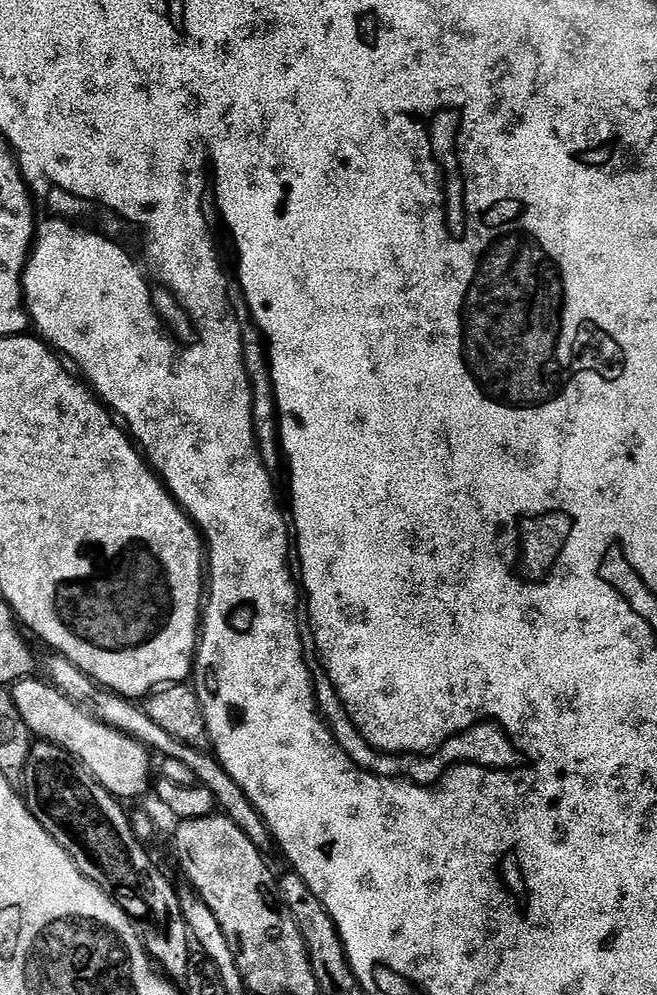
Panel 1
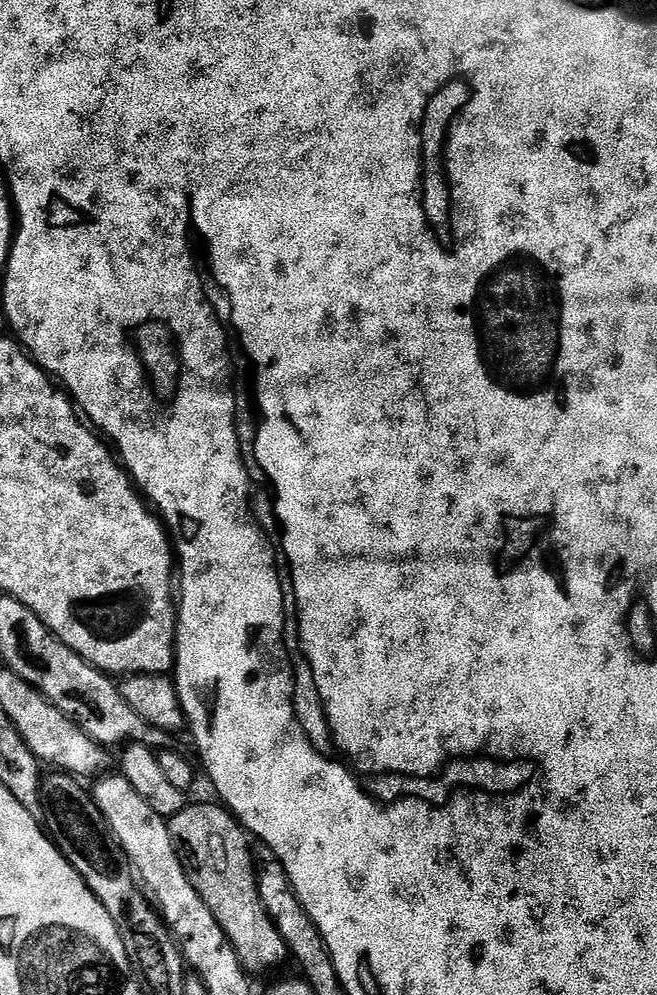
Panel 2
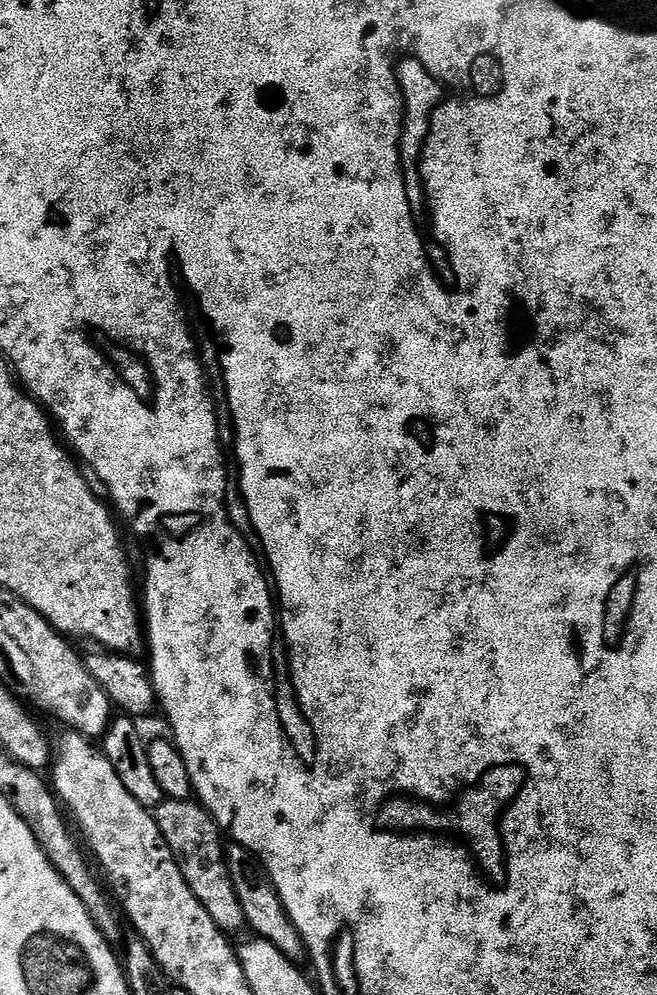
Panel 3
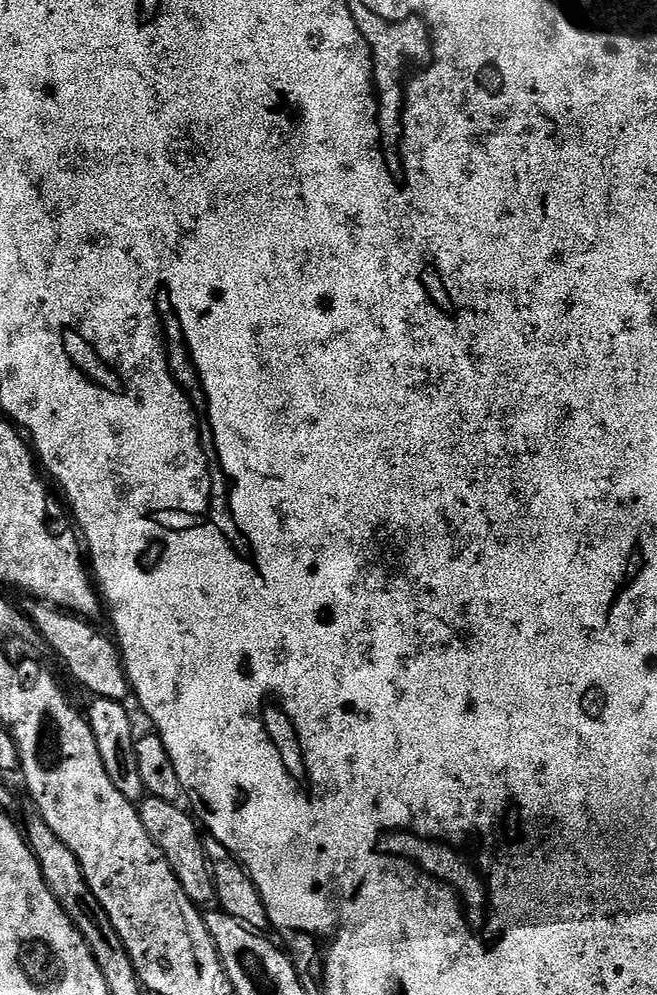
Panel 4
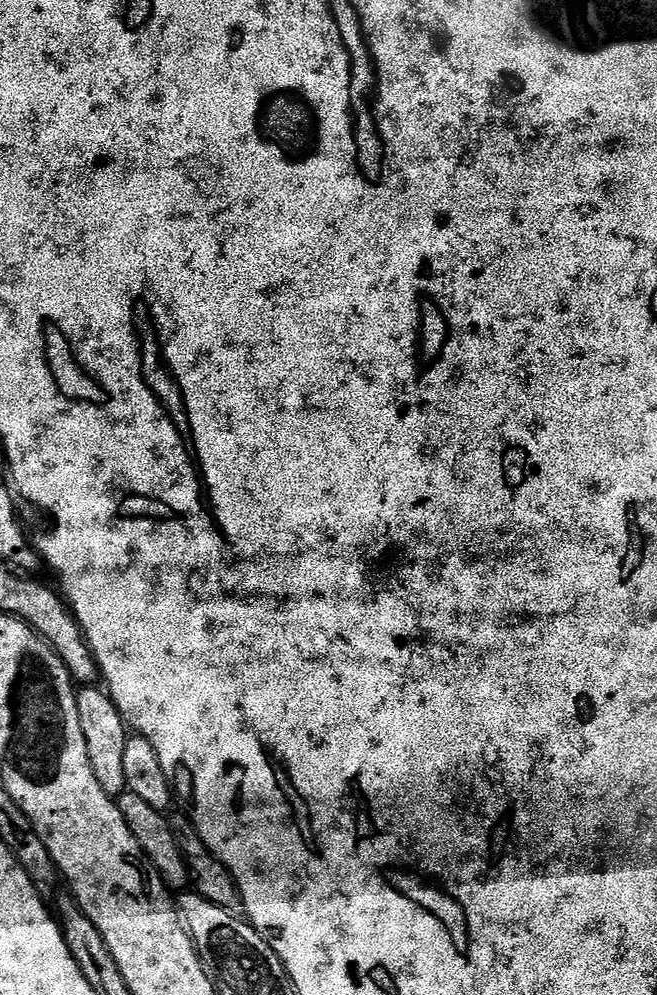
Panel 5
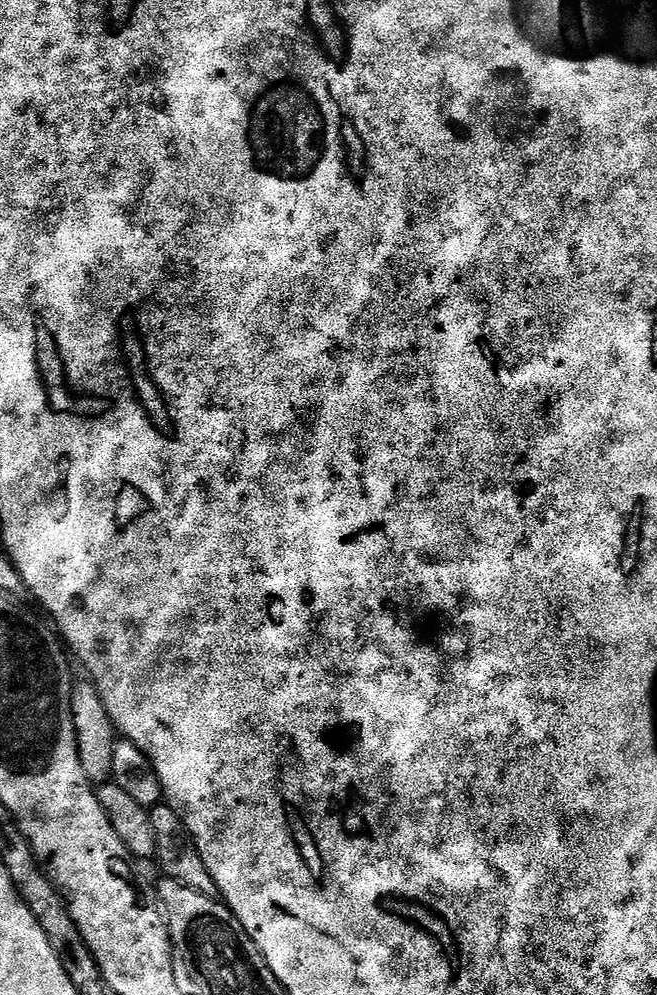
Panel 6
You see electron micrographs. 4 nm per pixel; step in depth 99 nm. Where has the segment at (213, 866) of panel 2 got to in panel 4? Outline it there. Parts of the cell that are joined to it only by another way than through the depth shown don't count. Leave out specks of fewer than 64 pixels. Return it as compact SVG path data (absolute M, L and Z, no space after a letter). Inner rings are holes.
M148 796L139 801L142 826L146 826L146 834L162 850L166 862L171 866L182 890L197 906L212 904L216 899L216 888L212 885L212 871L208 867L206 844L202 837L197 821L187 811L183 812L180 804L167 804L162 798ZM188 816L189 817L188 817ZM197 828L197 829L196 829Z

